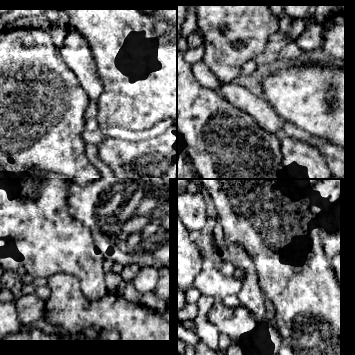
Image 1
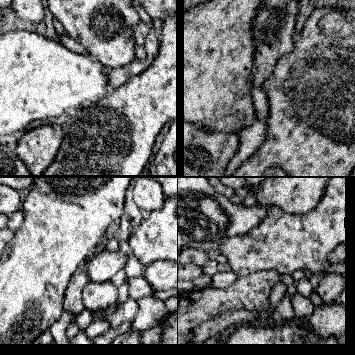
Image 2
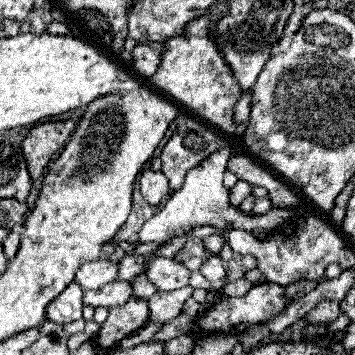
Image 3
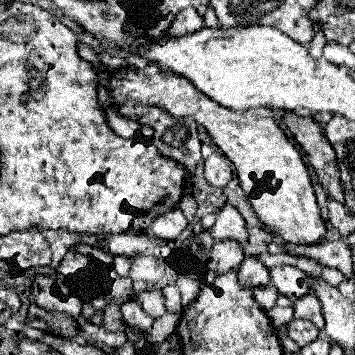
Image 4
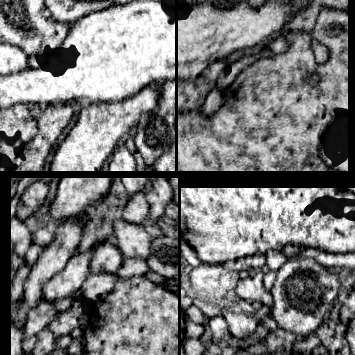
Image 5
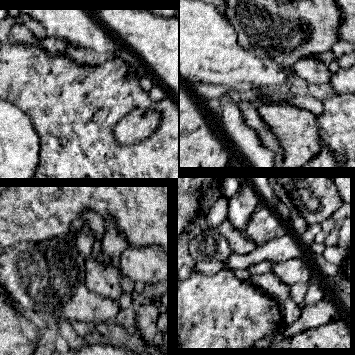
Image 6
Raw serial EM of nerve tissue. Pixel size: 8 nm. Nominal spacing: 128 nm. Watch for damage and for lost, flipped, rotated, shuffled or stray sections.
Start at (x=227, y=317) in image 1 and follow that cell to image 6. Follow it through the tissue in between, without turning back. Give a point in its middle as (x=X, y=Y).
(x=267, y=224)

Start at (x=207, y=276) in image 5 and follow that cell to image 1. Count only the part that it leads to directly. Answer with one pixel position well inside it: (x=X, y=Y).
(x=146, y=280)

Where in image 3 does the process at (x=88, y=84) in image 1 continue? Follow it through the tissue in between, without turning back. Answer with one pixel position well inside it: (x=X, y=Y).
(x=259, y=7)

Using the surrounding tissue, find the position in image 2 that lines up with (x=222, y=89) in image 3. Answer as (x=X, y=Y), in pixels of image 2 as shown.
(x=241, y=71)

